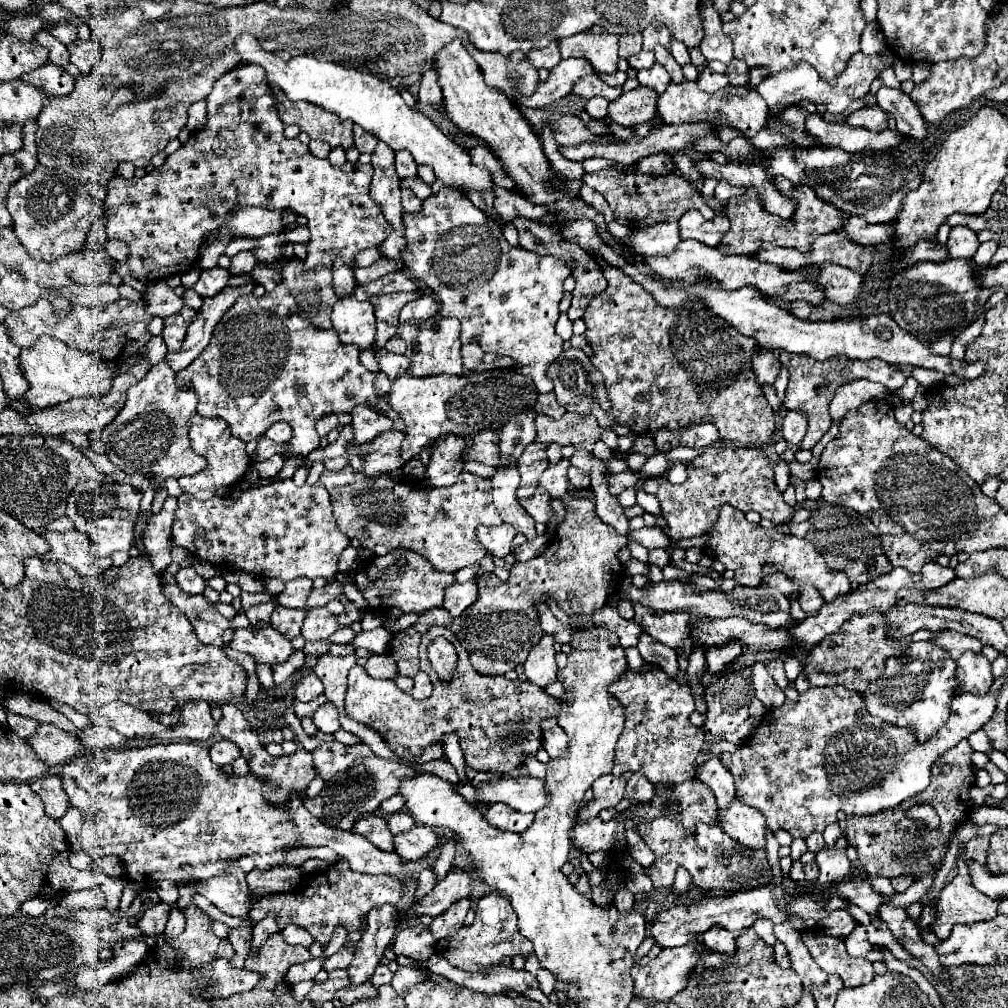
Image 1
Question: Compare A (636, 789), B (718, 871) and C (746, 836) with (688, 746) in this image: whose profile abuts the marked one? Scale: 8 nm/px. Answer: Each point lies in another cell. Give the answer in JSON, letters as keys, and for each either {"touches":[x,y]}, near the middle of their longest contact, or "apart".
{"A":{"touches":[645,776]},"B":{"touches":[684,780]},"C":"apart"}

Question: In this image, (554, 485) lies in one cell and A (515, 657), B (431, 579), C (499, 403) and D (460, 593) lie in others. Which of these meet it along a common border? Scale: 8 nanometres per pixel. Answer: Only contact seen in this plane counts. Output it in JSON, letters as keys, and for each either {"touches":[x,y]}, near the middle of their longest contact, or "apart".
{"A":{"touches":[565,491]},"B":"apart","C":"apart","D":"apart"}

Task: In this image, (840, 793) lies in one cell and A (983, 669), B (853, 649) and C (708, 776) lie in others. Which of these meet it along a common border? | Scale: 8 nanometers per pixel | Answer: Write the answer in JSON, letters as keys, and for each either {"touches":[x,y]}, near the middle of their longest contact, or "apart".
{"A":{"touches":[975,693]},"B":{"touches":[836,687]},"C":{"touches":[730,773]}}

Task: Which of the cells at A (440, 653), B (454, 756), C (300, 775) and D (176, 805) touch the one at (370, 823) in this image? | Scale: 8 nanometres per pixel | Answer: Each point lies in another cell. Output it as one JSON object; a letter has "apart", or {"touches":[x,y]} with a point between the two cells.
{"A":"apart","B":"apart","C":"apart","D":{"touches":[371,841]}}

